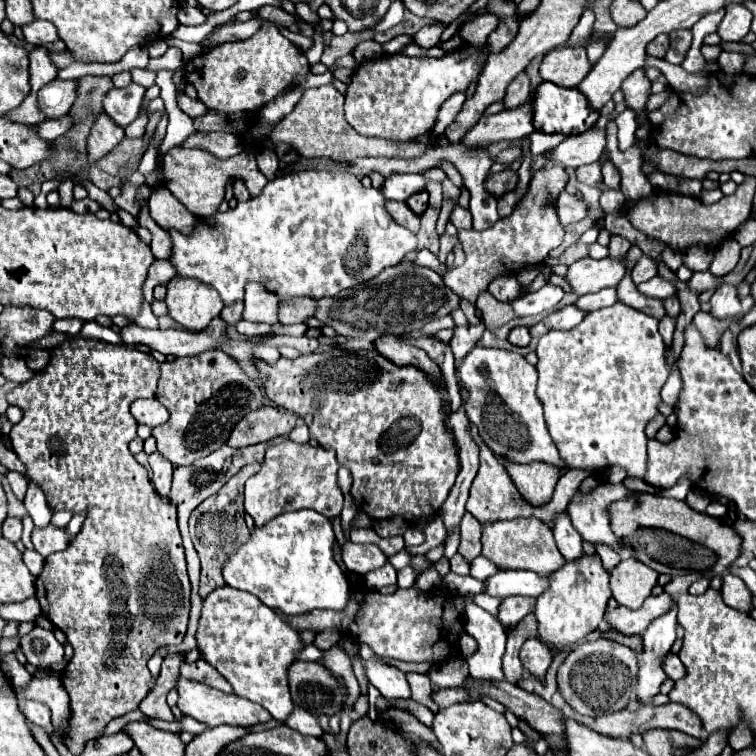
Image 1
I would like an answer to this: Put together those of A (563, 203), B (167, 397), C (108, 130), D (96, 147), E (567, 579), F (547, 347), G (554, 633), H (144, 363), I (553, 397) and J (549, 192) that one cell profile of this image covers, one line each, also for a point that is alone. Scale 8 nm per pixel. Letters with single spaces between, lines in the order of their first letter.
A
B
C D
E G
F I
H
J

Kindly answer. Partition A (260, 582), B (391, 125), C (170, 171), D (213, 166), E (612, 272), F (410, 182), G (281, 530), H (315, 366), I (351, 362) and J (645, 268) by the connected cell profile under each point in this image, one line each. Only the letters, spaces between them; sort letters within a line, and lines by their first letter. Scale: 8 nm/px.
A G
B
C D
E
F
H I
J

